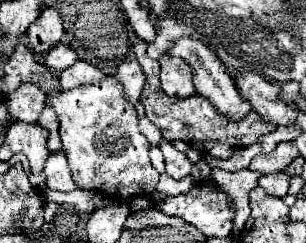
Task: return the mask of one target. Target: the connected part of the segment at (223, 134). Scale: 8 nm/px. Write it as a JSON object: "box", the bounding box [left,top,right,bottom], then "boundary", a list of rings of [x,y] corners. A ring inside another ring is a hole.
{"box":[135,39,277,151],"boundary":[[[141,39],[135,41],[135,55],[143,67],[143,73],[145,73],[145,87],[143,87],[143,95],[141,95],[141,105],[145,107],[147,119],[161,129],[161,135],[165,139],[169,139],[169,141],[183,139],[183,141],[191,143],[189,147],[193,147],[197,151],[209,151],[209,149],[213,149],[215,143],[225,143],[231,147],[249,147],[249,145],[259,143],[263,135],[277,129],[277,127],[273,127],[273,123],[265,123],[265,119],[261,119],[261,115],[257,115],[253,111],[239,121],[231,121],[223,113],[219,113],[217,107],[209,99],[205,99],[203,95],[191,95],[185,99],[165,95],[159,85],[159,61],[155,61],[147,55],[145,41],[141,41]]]}

